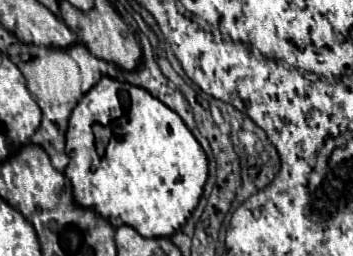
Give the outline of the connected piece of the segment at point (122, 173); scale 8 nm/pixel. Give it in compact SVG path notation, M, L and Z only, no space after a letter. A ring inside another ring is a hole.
M101 77L75 105L65 141L69 155L65 175L73 185L77 205L93 209L113 227L131 225L143 237L171 237L201 199L207 181L203 147L175 111L141 87ZM111 121L117 125L105 153L99 155L93 125Z

